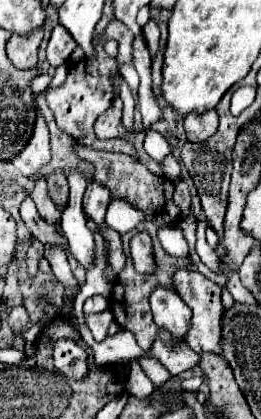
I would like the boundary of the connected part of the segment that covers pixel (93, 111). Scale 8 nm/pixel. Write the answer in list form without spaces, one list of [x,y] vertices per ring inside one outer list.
[[[93,38],[95,42],[95,48],[97,48],[97,58],[95,60],[81,60],[77,64],[73,64],[69,68],[69,74],[67,74],[67,80],[65,84],[61,84],[59,88],[51,88],[47,90],[47,104],[49,108],[53,110],[53,116],[57,120],[57,126],[69,134],[77,144],[85,144],[89,148],[95,148],[95,150],[103,150],[103,152],[125,152],[125,154],[131,154],[135,158],[135,150],[129,142],[125,140],[119,140],[119,138],[113,138],[113,140],[99,140],[95,136],[95,120],[99,114],[103,114],[111,102],[113,102],[113,74],[117,70],[117,62],[115,58],[107,56],[103,52],[103,46],[97,44],[97,40]]]

